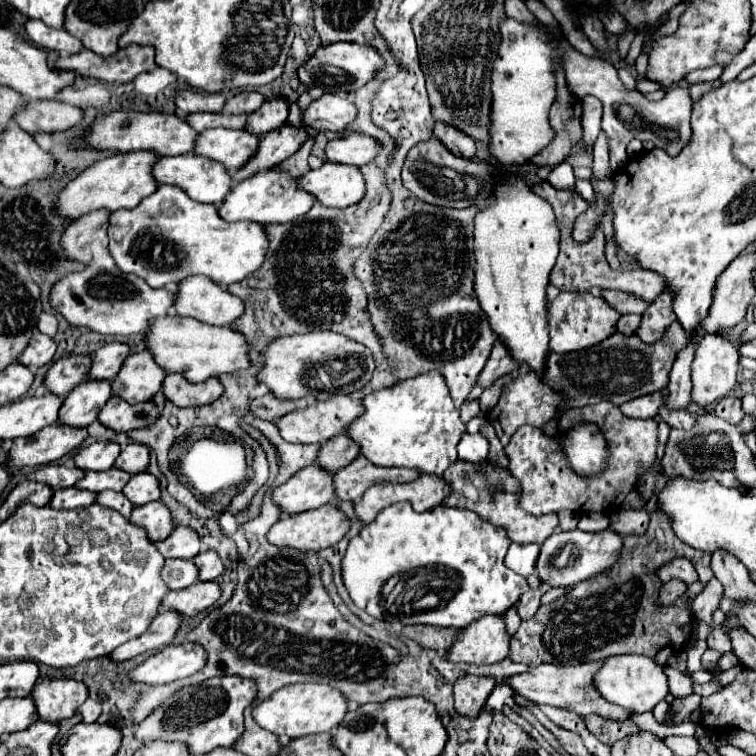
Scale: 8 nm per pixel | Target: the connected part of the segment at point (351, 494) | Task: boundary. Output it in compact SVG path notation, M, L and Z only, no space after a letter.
M359 456L349 466L335 472L337 498L357 502L369 486L381 484L381 482L395 482L397 478L399 478L397 468L381 470L381 466L373 466L373 462L365 462L365 458Z

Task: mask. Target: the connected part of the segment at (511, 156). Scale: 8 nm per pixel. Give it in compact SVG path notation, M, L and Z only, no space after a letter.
M511 18L501 22L501 46L491 74L491 154L503 164L521 164L553 140L547 118L555 100L553 66L561 62L559 54L561 50L549 44L543 28L519 24Z

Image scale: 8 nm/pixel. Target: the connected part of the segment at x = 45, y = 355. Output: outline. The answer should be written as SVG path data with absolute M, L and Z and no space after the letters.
M35 332L29 346L25 348L25 352L19 356L19 362L29 366L29 368L39 368L43 364L49 364L53 360L53 354L55 354L55 342L41 334L41 332Z

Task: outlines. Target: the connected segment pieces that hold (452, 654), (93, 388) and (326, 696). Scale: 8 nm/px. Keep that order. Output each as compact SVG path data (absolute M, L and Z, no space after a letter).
M489 614L461 630L449 648L449 660L467 664L495 664L509 656L509 642L511 636L507 634L503 616Z
M85 380L81 386L77 386L63 402L59 410L59 422L83 428L97 420L97 414L101 412L101 406L111 398L111 384L109 382L93 382Z
M307 682L307 684L289 684L281 690L277 690L271 698L261 702L259 706L253 708L253 718L259 726L265 730L277 734L277 736L287 736L287 738L301 738L309 734L319 734L319 732L331 732L337 730L341 724L343 716L347 714L347 698L341 694L337 688L321 682Z

